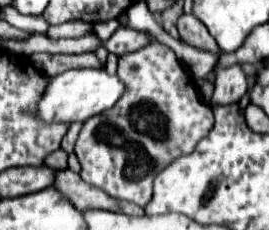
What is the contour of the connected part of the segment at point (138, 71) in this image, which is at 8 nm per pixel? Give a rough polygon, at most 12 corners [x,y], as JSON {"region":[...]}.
{"region":[[175,52],[119,56],[127,94],[83,122],[81,178],[145,206],[209,134]]}

